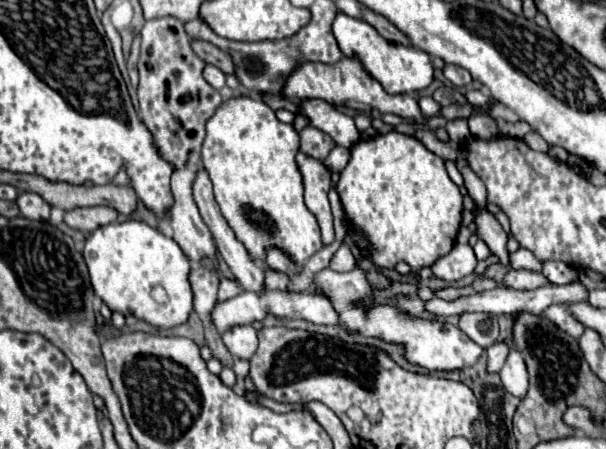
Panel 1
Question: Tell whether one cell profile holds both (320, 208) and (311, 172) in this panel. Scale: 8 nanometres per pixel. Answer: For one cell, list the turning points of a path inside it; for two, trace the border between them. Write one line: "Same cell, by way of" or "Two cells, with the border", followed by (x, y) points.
Same cell, by way of (316, 190)

